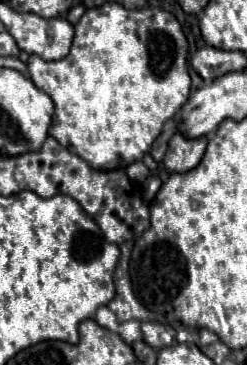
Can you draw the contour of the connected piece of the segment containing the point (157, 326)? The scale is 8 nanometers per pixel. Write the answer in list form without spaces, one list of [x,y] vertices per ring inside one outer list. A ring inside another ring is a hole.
[[[142,322],[143,341],[154,349],[162,349],[172,344],[175,331],[158,322]]]

